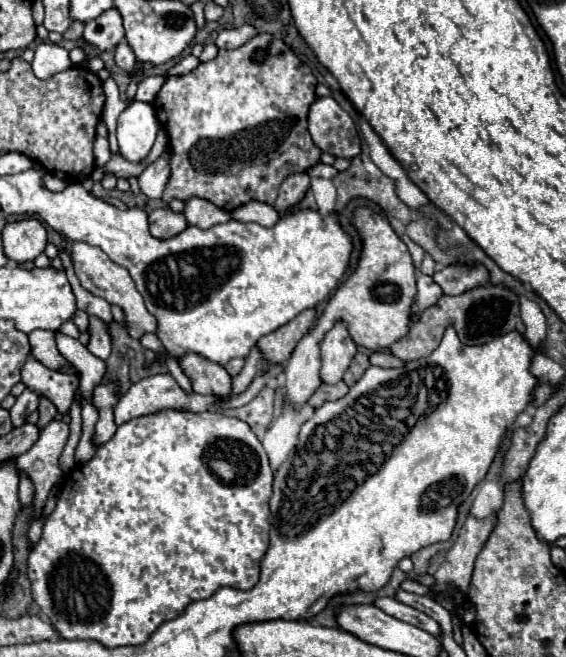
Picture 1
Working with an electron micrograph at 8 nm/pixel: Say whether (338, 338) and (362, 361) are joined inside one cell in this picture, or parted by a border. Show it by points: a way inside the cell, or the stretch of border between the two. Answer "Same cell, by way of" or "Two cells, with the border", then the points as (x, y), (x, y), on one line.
Two cells, with the border (343, 380), (343, 376), (346, 374), (346, 371), (348, 370), (348, 367), (351, 365), (352, 359), (356, 356), (357, 352)

